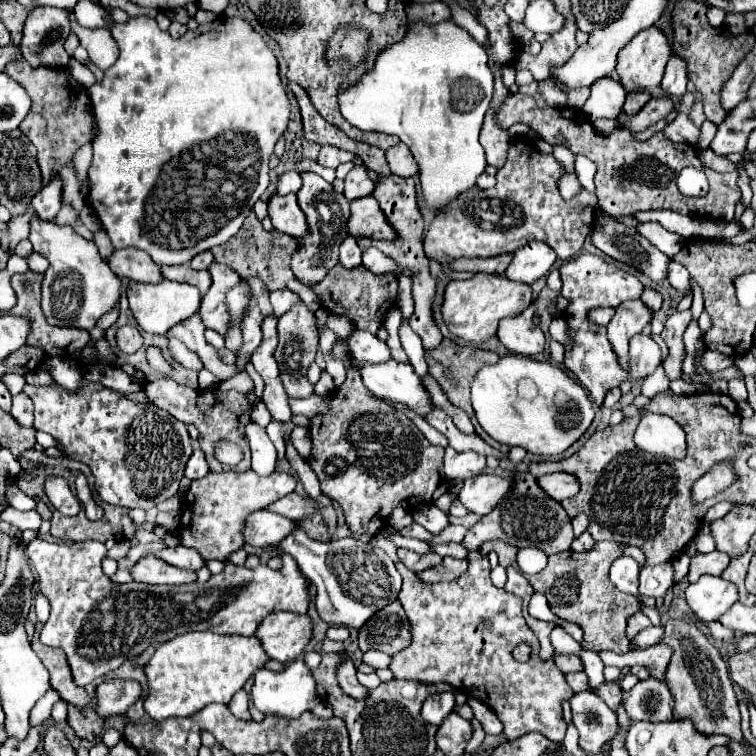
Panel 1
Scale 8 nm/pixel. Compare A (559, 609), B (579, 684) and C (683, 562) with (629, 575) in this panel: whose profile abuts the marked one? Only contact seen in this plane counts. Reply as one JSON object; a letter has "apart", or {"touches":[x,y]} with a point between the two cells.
{"A":{"touches":[613,583]},"B":"apart","C":"apart"}

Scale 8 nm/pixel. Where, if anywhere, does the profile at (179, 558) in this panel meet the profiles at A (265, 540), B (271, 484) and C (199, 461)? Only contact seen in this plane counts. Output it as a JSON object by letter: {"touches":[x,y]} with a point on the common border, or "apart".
{"A":"apart","B":{"touches":[194,549]},"C":"apart"}

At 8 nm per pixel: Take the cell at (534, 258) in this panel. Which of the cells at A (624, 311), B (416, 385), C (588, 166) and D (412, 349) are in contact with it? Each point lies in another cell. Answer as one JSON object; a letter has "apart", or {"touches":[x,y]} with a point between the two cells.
{"A":"apart","B":"apart","C":"apart","D":"apart"}

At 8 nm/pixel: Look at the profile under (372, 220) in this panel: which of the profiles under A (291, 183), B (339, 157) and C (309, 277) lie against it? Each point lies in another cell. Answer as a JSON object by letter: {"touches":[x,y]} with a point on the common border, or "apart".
{"A":"apart","B":"apart","C":{"touches":[349,217]}}

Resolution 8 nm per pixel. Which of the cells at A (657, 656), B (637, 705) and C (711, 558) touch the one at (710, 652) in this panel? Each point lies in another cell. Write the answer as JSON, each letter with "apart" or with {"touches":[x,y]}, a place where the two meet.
{"A":{"touches":[670,657]},"B":{"touches":[672,696]},"C":"apart"}

